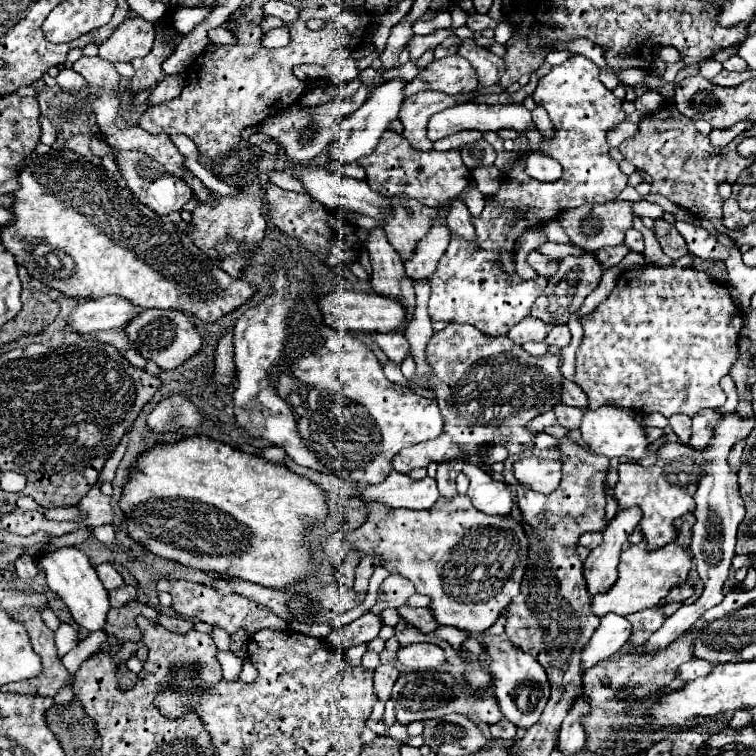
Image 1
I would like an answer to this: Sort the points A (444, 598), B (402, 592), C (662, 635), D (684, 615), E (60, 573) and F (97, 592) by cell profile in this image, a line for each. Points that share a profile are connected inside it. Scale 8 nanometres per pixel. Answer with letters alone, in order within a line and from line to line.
A
B
C D
E F

